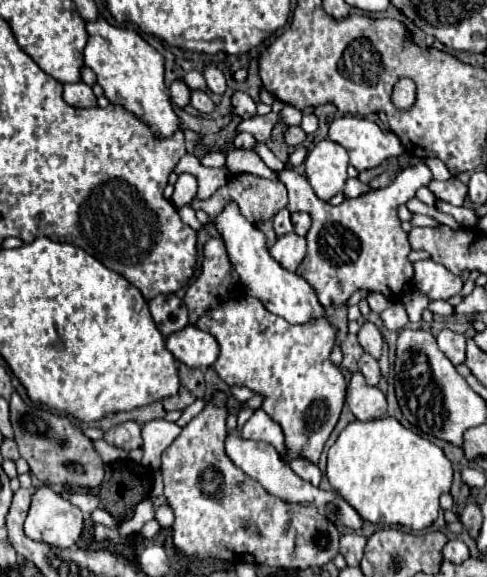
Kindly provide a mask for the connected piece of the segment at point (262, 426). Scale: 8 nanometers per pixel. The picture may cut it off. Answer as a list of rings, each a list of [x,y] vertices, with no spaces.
[[[255,410],[253,416],[245,422],[243,430],[241,430],[243,438],[251,438],[251,440],[261,440],[271,444],[279,454],[285,454],[285,442],[283,442],[283,432],[279,428],[277,422],[273,422],[265,412]]]

